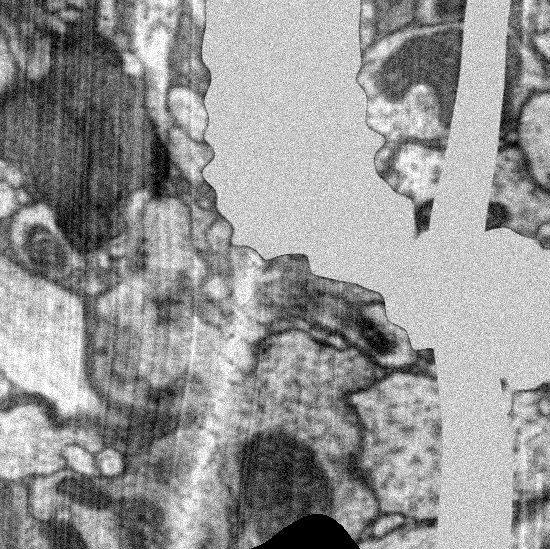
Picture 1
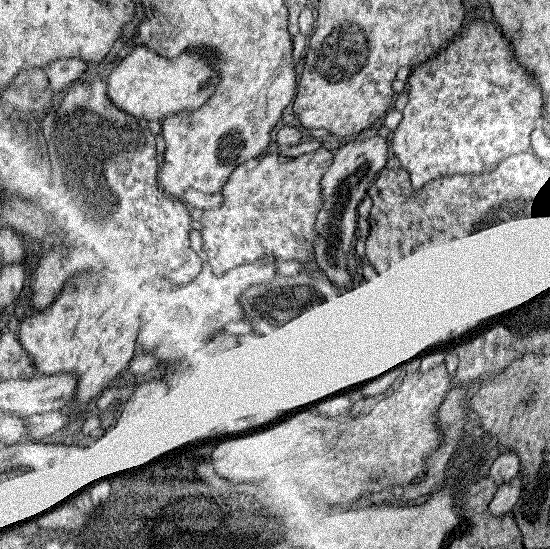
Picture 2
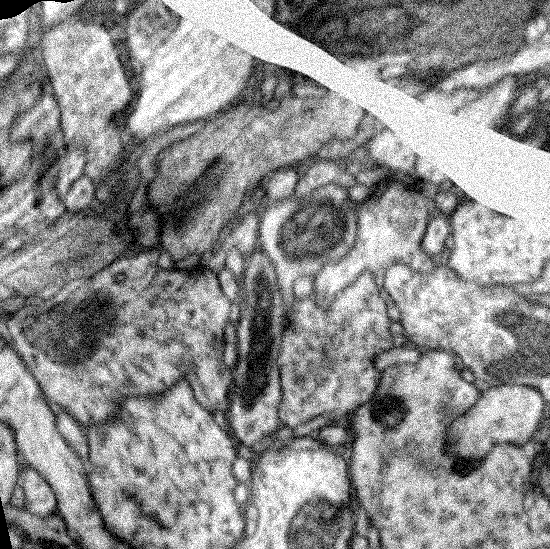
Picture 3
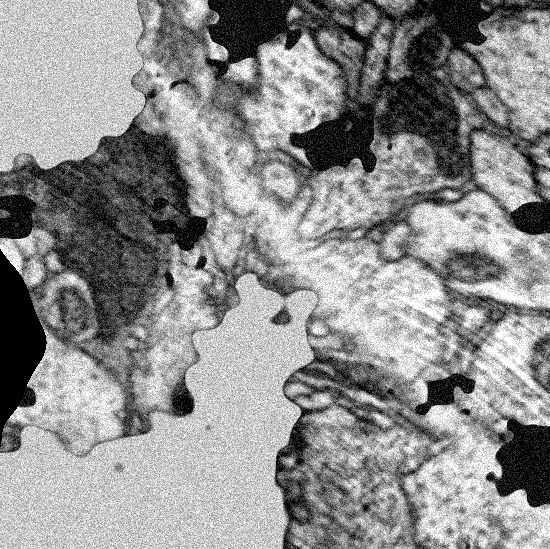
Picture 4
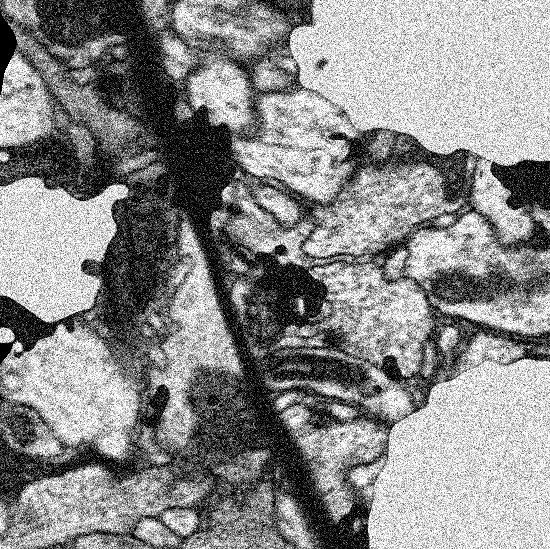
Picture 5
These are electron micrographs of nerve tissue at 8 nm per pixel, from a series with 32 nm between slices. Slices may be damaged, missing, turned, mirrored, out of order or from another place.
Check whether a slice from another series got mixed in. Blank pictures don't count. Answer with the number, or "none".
none

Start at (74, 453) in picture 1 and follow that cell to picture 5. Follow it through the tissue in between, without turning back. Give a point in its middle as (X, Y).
(158, 537)

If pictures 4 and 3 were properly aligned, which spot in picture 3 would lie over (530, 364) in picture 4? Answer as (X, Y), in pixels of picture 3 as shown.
(303, 502)

